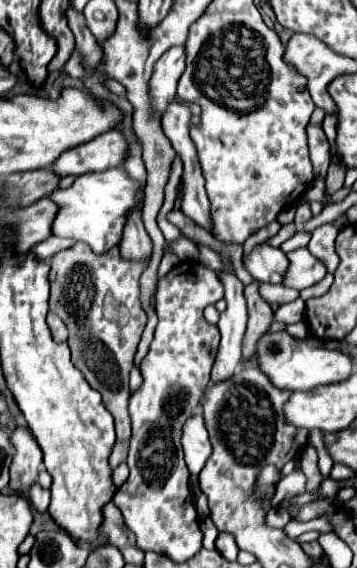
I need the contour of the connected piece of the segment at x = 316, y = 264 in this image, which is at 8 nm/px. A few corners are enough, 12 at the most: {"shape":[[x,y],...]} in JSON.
{"shape":[[307,247],[287,253],[285,283],[301,291],[327,273]]}

